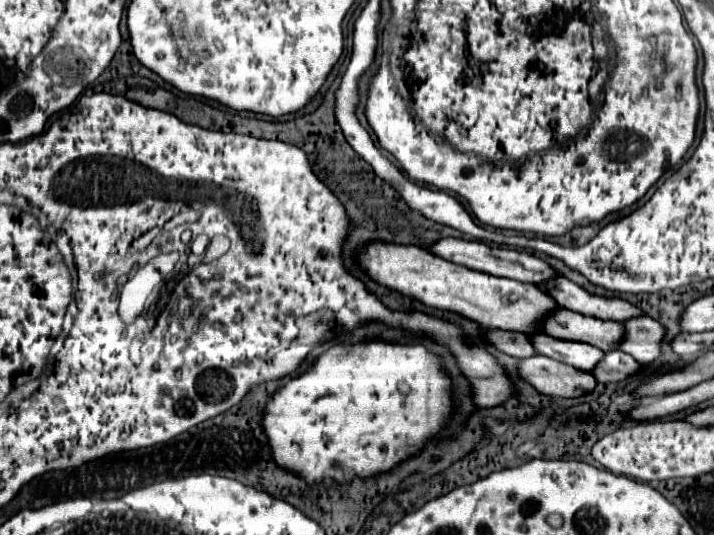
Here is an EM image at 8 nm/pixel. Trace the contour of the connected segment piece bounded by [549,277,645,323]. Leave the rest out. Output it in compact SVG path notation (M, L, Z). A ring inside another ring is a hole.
M559 277L557 281L549 285L551 285L551 295L555 297L555 301L569 311L593 315L599 319L613 319L619 323L645 315L637 305L621 297L601 297L601 295L587 293L583 287L575 285L573 281L565 277Z

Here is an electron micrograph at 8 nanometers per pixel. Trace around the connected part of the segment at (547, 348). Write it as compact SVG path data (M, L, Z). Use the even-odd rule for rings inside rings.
M531 335L533 347L551 359L557 359L561 363L569 363L571 367L577 367L581 371L591 371L599 361L603 351L587 345L587 343L577 343L577 341L561 341L551 335Z

